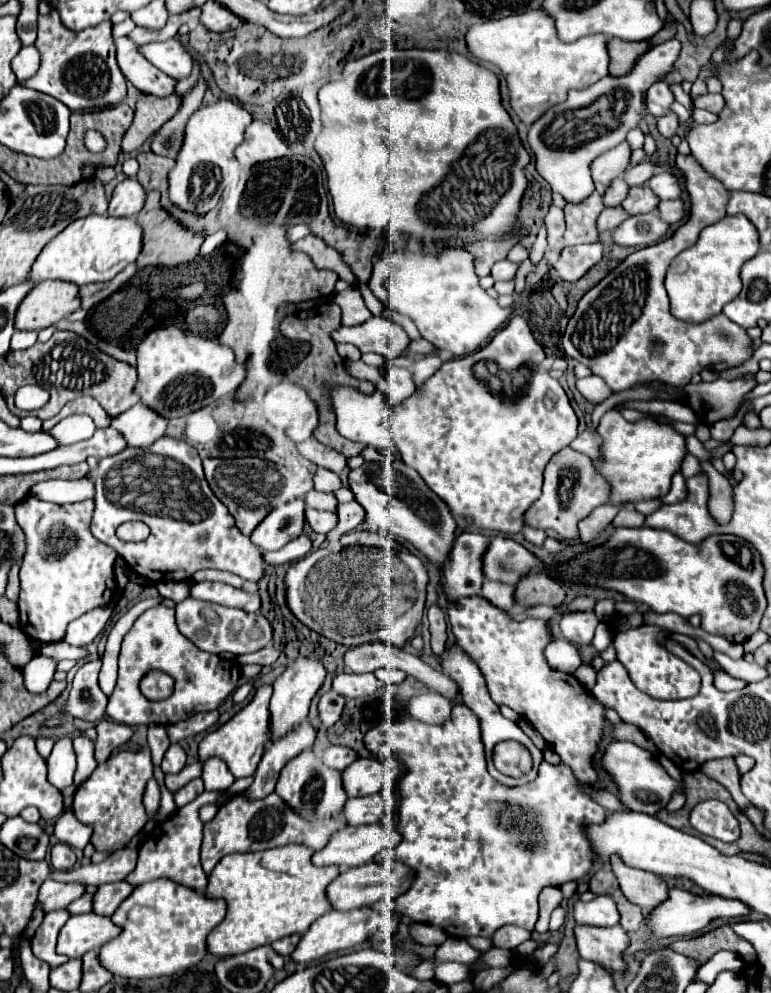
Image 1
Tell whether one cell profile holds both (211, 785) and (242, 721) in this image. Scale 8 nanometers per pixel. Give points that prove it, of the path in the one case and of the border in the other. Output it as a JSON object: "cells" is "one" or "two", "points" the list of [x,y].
{"cells":"two","points":[[203,762],[206,762],[213,756],[219,757],[228,764],[235,778]]}

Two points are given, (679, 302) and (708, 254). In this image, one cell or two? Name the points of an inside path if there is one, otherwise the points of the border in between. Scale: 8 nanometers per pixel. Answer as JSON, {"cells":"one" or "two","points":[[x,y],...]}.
{"cells":"one","points":[[695,277]]}

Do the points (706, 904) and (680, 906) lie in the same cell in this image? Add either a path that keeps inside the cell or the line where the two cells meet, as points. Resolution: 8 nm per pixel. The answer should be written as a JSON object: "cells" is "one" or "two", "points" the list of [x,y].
{"cells":"one","points":[[693,911]]}

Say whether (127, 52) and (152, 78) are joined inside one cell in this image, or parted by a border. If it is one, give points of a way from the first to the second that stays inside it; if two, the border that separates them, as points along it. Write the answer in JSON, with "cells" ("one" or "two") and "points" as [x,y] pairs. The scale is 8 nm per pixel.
{"cells":"one","points":[[132,69]]}

